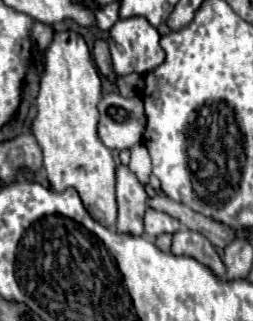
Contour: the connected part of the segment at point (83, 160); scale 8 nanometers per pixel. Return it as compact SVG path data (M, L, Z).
M56 31L46 53L44 53L44 71L40 77L40 91L36 97L38 115L32 123L32 133L44 153L44 169L50 181L50 187L56 191L64 191L68 187L74 187L90 215L100 221L106 227L116 225L116 195L114 195L114 181L116 181L116 163L112 159L112 153L104 143L100 141L96 133L98 125L98 111L96 105L100 101L100 75L98 69L92 63L90 49L86 45L86 39L76 31Z

